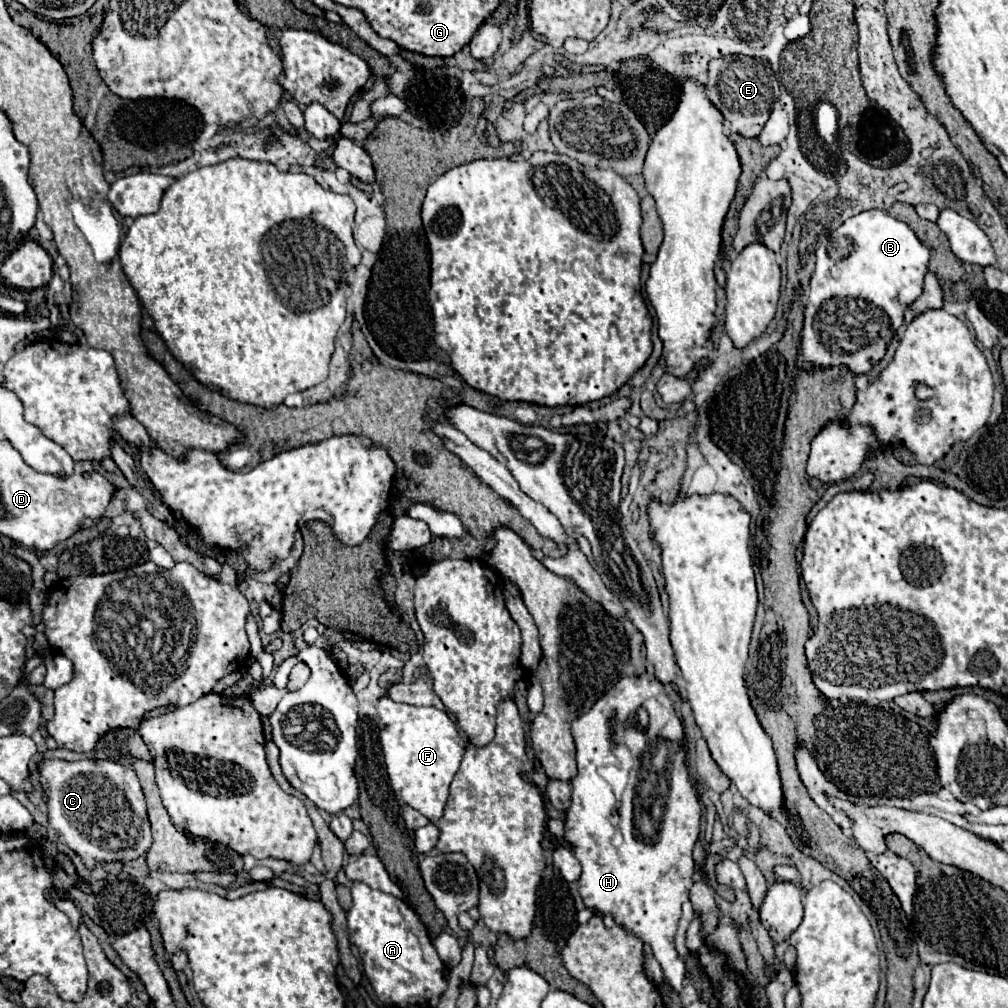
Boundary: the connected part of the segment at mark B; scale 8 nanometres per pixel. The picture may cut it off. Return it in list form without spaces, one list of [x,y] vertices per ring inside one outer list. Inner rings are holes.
[[[866,210],[858,216],[848,218],[840,228],[836,228],[818,248],[816,248],[816,268],[808,286],[806,310],[804,310],[804,330],[802,330],[802,350],[796,360],[798,368],[830,368],[846,364],[854,374],[864,374],[870,364],[884,356],[888,340],[894,338],[896,328],[904,322],[904,310],[922,294],[924,274],[928,272],[930,252],[916,234],[900,220],[892,218],[884,210]],[[846,298],[862,298],[866,302],[846,302]]]

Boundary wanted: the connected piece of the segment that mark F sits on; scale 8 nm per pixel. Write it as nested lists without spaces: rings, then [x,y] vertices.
[[[384,696],[378,702],[378,730],[394,794],[426,818],[438,820],[444,812],[448,786],[458,772],[466,750],[466,742],[462,740],[454,720],[434,706],[418,708],[398,704]]]

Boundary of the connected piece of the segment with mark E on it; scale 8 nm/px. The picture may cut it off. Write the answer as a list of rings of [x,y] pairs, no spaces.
[[[724,56],[708,64],[706,96],[722,112],[724,124],[732,134],[756,138],[770,116],[772,104],[778,98],[778,82],[770,66],[762,60],[748,56]]]

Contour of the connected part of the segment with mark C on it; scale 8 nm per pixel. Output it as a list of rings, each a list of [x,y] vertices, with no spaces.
[[[48,758],[38,762],[40,772],[40,794],[48,808],[46,816],[50,826],[56,830],[62,844],[66,844],[88,870],[92,870],[98,862],[128,862],[136,860],[148,852],[152,844],[152,832],[146,814],[146,800],[142,794],[142,786],[132,768],[122,766],[110,760],[78,760],[66,762],[58,758]]]

